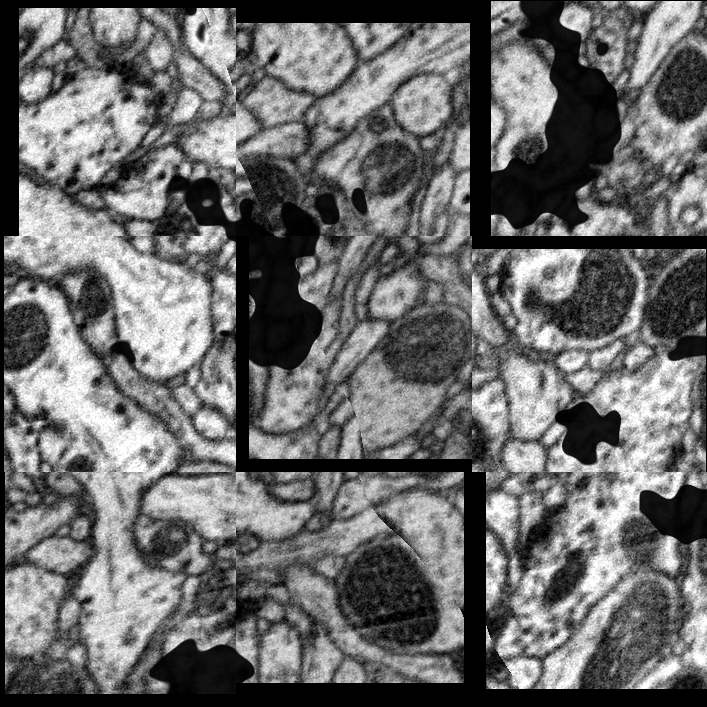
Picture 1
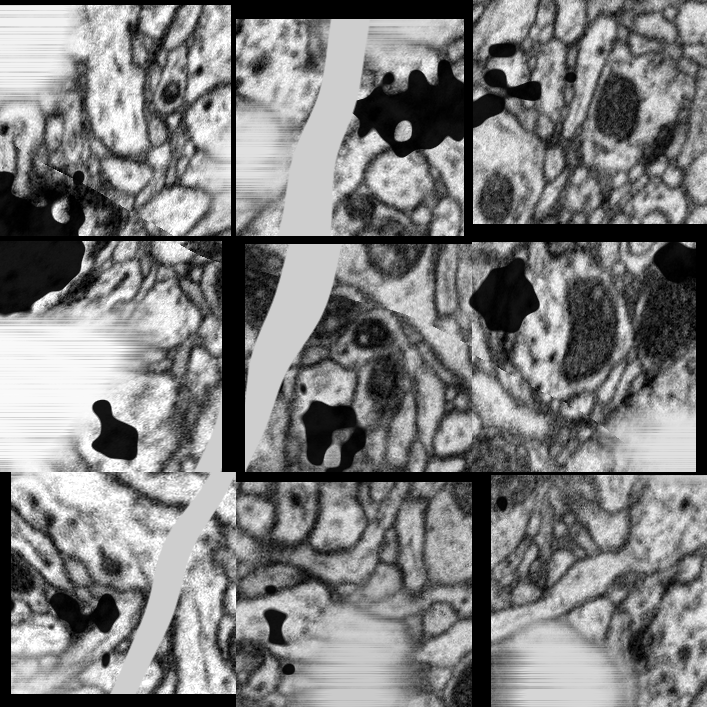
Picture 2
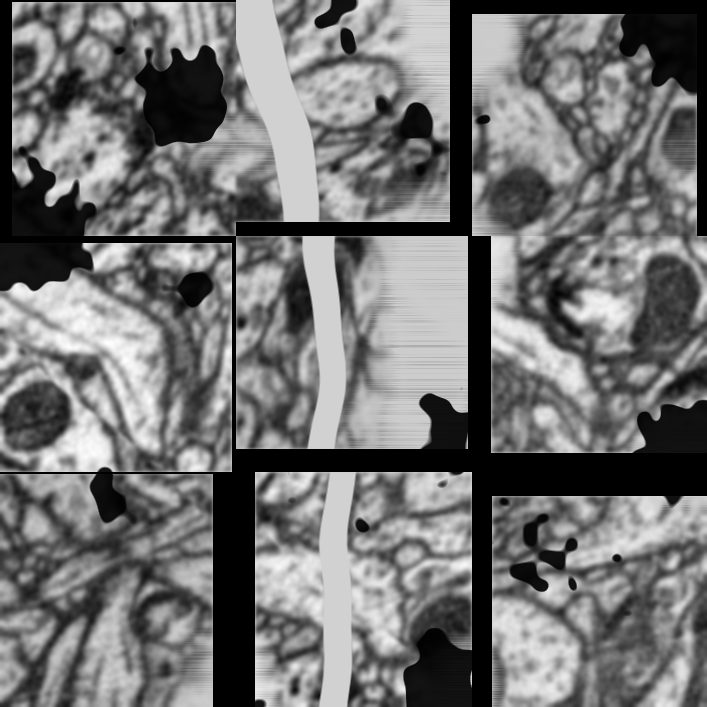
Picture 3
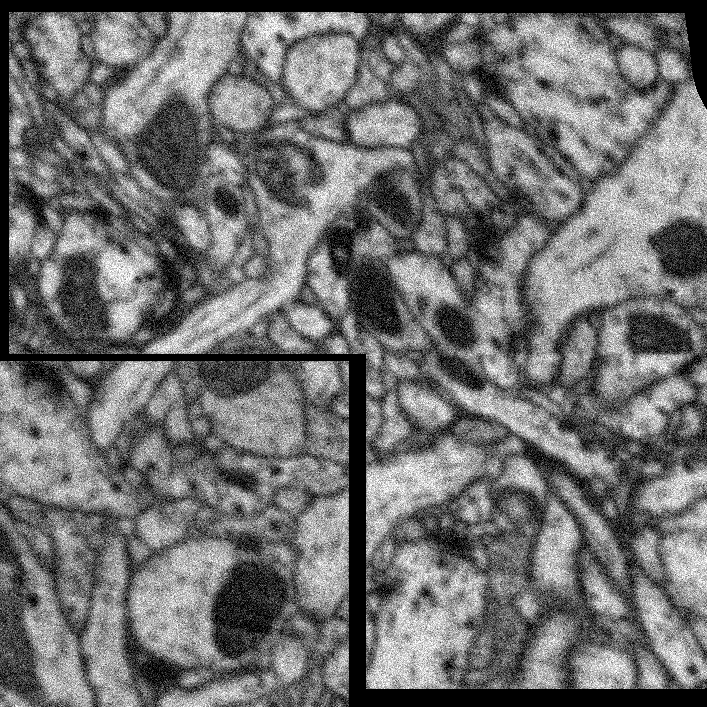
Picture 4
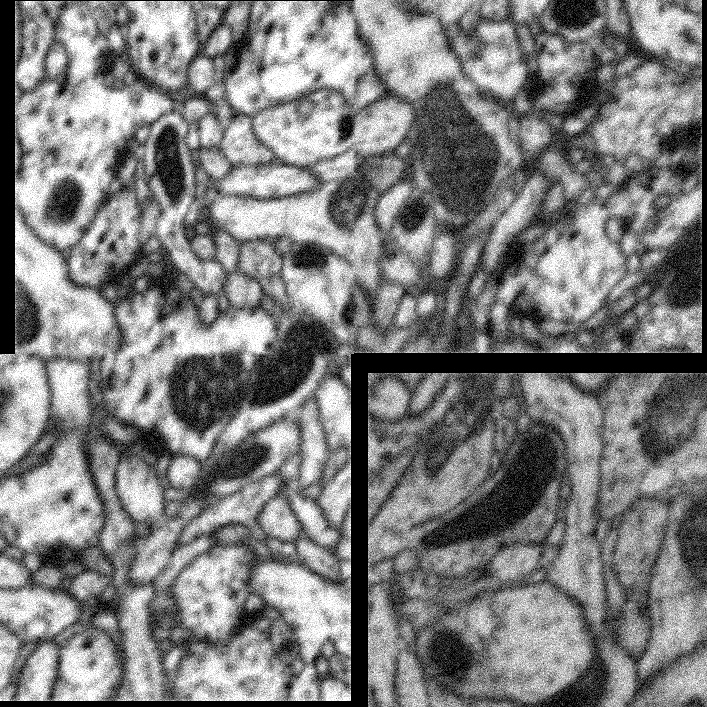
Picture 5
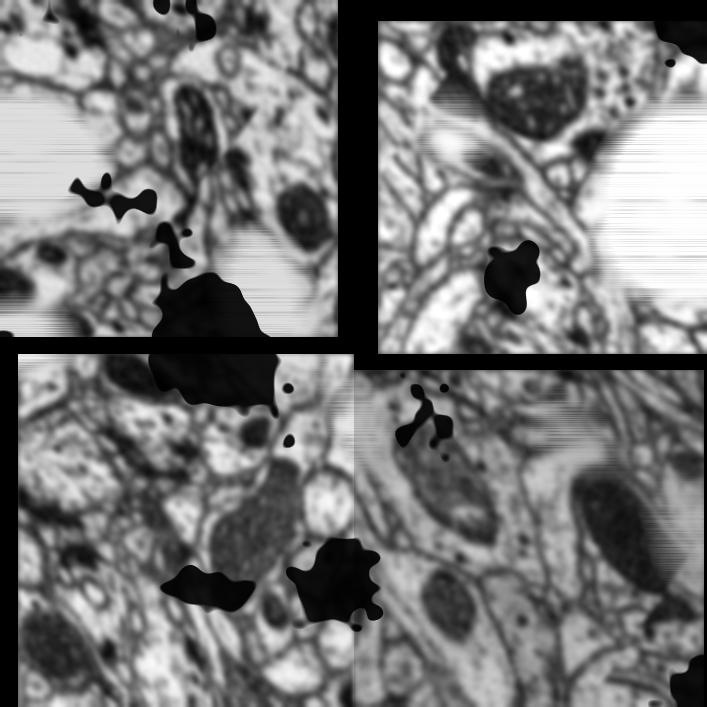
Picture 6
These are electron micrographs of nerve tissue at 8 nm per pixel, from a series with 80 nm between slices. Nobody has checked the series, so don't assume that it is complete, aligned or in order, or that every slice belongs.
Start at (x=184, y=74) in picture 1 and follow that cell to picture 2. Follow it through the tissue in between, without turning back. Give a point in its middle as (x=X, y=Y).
(x=124, y=177)

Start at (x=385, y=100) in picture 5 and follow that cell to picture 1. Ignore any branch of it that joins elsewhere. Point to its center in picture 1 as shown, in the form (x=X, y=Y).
(x=422, y=105)

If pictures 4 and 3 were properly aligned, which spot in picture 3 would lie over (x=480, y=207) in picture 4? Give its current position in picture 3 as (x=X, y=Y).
(x=175, y=259)

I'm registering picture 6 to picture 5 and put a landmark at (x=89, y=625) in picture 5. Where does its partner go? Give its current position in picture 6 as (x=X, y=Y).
(x=657, y=319)

